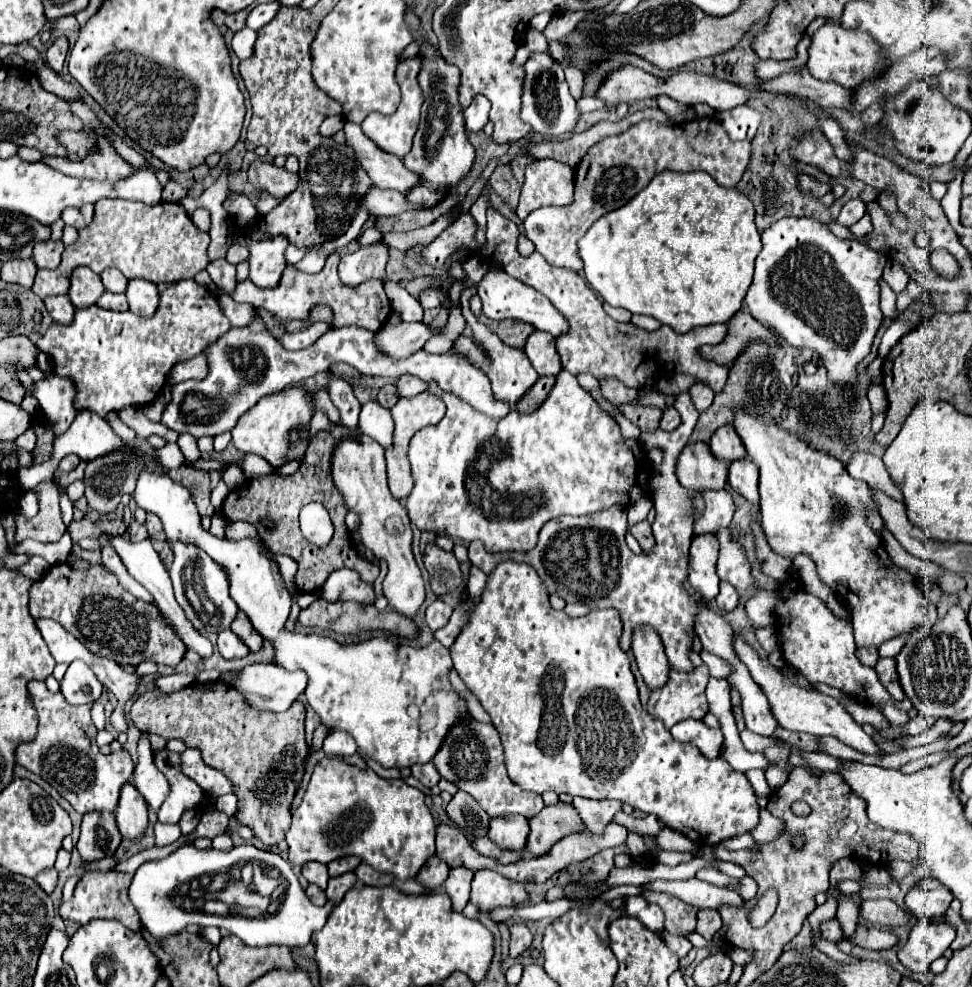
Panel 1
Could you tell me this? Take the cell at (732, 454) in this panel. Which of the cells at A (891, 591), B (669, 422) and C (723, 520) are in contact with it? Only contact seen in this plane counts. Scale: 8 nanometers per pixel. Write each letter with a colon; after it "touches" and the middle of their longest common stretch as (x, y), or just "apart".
A: touches (740, 439)
B: apart
C: apart

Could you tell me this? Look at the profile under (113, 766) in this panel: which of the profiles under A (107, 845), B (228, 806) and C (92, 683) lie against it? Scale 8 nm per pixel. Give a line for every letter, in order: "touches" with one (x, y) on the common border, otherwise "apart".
A: touches (99, 810)
B: apart
C: touches (69, 702)

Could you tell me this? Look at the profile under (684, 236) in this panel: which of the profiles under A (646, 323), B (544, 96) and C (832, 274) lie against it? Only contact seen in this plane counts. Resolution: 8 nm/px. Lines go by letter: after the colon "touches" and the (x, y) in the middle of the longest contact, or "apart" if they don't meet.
A: touches (649, 316)
B: apart
C: touches (754, 268)

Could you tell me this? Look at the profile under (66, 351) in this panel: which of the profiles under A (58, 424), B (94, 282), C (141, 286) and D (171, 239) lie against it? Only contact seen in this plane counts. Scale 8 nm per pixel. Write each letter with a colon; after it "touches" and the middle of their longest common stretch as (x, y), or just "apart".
A: touches (74, 387)
B: touches (86, 306)
C: touches (148, 316)
D: touches (180, 280)

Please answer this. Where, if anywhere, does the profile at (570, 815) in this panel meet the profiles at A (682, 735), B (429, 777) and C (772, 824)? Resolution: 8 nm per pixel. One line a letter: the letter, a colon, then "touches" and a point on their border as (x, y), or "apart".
A: apart
B: apart
C: apart

